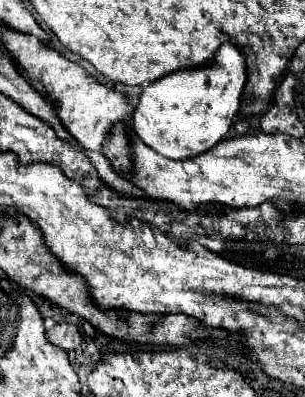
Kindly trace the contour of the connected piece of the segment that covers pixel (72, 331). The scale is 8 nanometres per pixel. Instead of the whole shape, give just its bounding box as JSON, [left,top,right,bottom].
[46,323,82,351]

